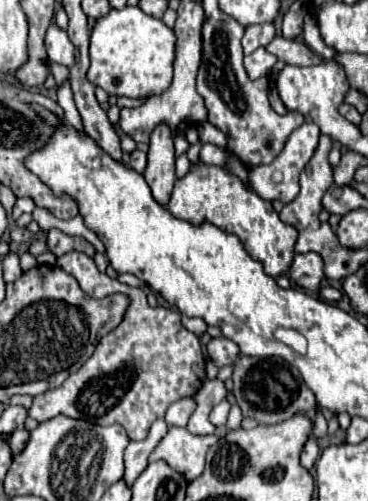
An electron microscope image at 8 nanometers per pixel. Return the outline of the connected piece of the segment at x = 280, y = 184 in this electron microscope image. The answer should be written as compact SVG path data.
M302 124L300 128L296 128L292 132L292 136L288 138L284 150L274 158L274 162L270 164L262 164L262 166L244 166L246 174L248 174L248 182L250 188L262 198L262 200L280 200L282 204L292 202L298 196L298 176L304 170L304 166L308 164L308 160L312 158L316 146L318 146L318 138L320 138L320 130L314 124Z

